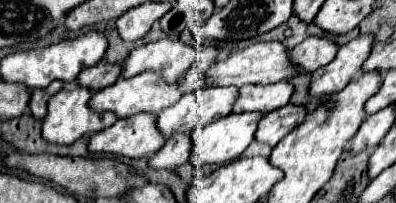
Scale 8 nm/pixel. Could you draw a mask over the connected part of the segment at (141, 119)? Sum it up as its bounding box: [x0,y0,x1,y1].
[89,112,167,158]

